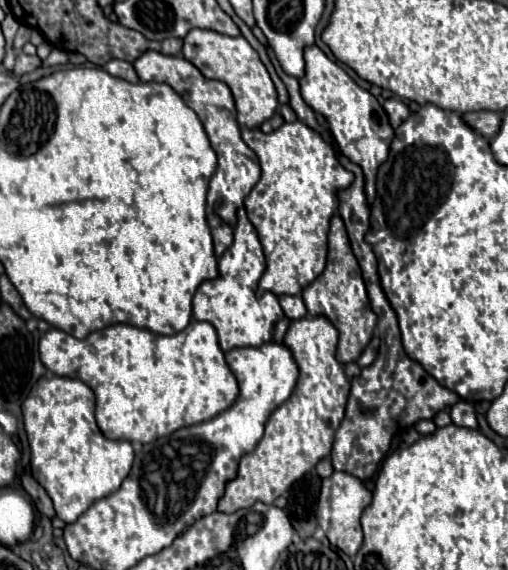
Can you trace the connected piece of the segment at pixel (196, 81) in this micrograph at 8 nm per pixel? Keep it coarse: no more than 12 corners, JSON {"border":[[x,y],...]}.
{"border":[[143,53],[141,81],[171,85],[217,153],[207,203],[235,227],[259,181],[229,87],[183,57]]}

